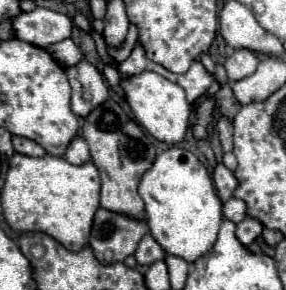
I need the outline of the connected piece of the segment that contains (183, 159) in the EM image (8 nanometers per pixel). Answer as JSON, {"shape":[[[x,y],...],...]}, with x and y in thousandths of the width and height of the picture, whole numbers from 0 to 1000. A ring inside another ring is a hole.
{"shape":[[[601,503],[552,531],[531,579],[503,593],[483,669],[503,690],[524,807],[573,855],[573,869],[629,883],[671,910],[720,876],[734,848],[748,848],[776,772],[776,697],[720,572],[699,566],[671,524]]]}

